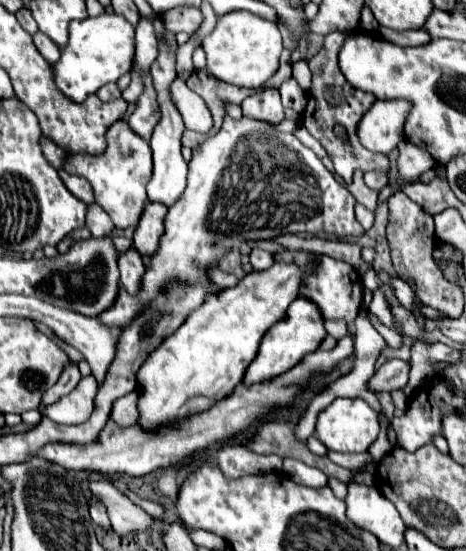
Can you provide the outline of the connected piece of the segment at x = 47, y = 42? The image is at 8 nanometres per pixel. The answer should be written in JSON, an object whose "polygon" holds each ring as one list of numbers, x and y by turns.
{"polygon":[[43,32,33,34,33,44,35,44,35,46,37,46,37,50,41,52,41,56,43,56,45,60,49,60,49,64,55,64,55,62,57,62,57,58,61,56,59,46,57,46,49,36,45,36]]}

